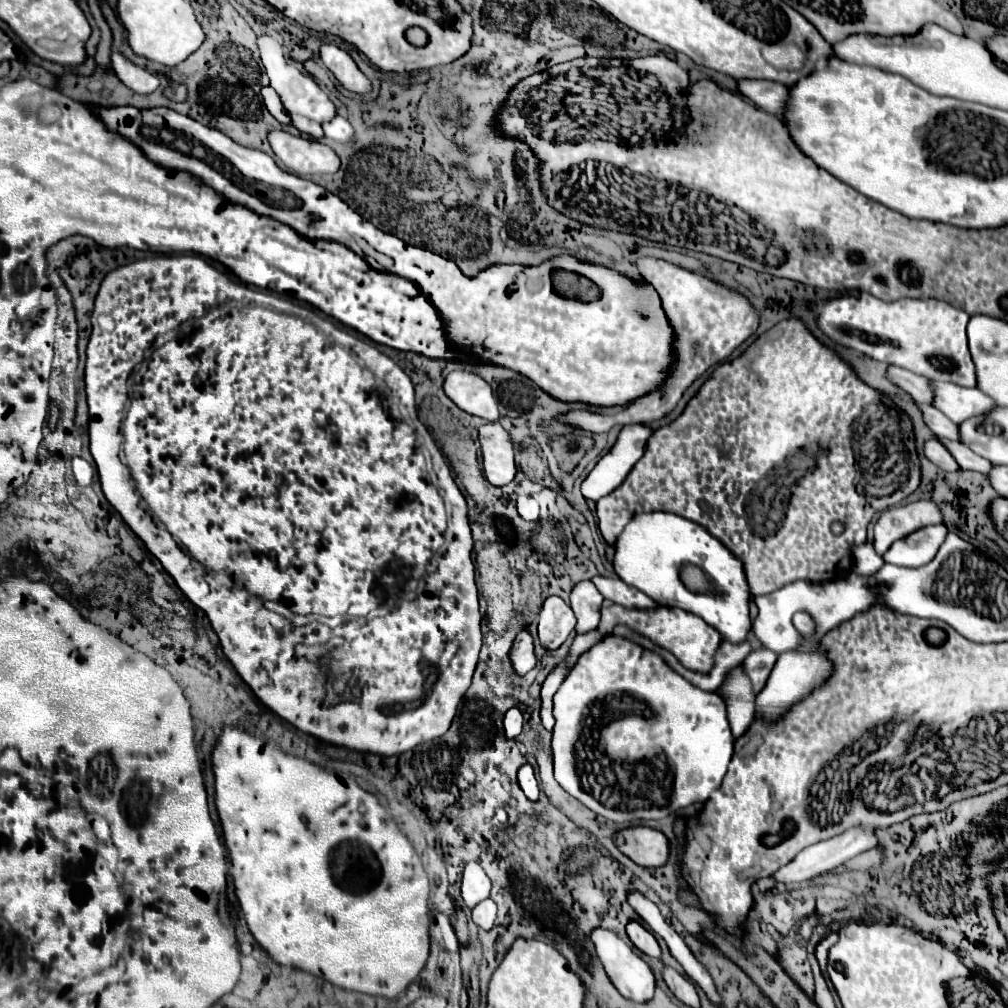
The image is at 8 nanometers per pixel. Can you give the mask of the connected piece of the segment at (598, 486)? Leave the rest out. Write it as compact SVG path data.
M641 423L624 426L611 451L599 459L595 469L583 481L583 497L599 501L601 497L617 489L625 481L625 475L633 469L637 459L641 459L651 433L653 429Z

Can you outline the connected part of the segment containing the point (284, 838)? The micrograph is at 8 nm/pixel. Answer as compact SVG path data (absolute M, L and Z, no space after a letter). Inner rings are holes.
M225 725L221 729L221 733L217 735L217 741L211 749L211 771L215 775L215 807L217 807L217 813L219 813L219 821L221 821L221 827L223 827L223 843L229 851L229 861L231 861L231 867L229 867L229 873L233 877L233 885L235 885L235 895L239 899L239 907L241 907L241 913L247 921L247 927L253 935L253 939L259 943L261 949L267 951L267 955L283 965L283 967L295 967L299 971L305 971L305 973L311 973L311 975L317 975L321 977L323 981L335 985L335 987L341 987L341 989L347 989L347 991L357 991L357 993L367 993L367 995L373 995L373 997L385 997L385 999L397 999L421 973L421 969L425 967L425 961L429 957L429 879L427 879L427 873L421 865L421 859L419 855L415 853L413 845L409 843L409 839L403 835L403 831L397 827L397 823L393 821L393 817L387 813L387 809L381 805L381 801L361 789L359 785L355 783L349 783L349 781L343 781L339 779L333 771L317 765L317 763L311 763L307 759L301 759L301 757L295 757L295 755L285 755L285 751L281 751L279 747L273 747L269 741L263 743L265 739L259 739L255 737L253 733L249 731L243 731L243 729L237 729L237 727L229 727ZM253 739L257 739L257 751L253 755ZM347 839L357 839L361 843L367 843L379 863L381 863L381 879L379 883L367 891L367 893L349 893L349 891L343 891L335 885L333 877L329 875L329 853L333 847L337 847L339 843L347 841Z

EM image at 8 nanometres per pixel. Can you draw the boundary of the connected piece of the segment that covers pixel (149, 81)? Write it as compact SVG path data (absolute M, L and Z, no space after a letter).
M119 53L111 54L111 63L117 77L136 94L147 95L149 93L147 85L153 85L153 91L161 85L155 73L145 71L143 67L135 65Z

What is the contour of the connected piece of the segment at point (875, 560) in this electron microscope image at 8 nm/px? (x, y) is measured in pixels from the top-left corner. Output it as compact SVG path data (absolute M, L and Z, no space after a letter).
M865 541L857 547L851 549L853 553L853 571L857 575L863 575L863 577L873 577L883 565L883 557L873 549L873 543L871 541Z

